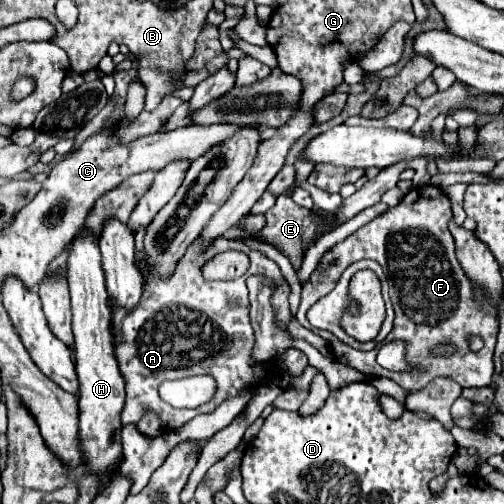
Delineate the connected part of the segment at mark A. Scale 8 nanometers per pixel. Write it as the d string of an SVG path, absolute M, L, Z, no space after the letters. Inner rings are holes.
M195 240L191 248L187 248L183 260L179 260L175 276L167 276L167 280L159 280L159 276L145 278L143 296L137 308L131 312L109 300L115 358L119 362L119 370L123 370L127 390L121 424L137 424L147 412L155 412L163 424L163 430L181 428L197 414L211 412L221 402L241 396L245 388L259 386L265 380L265 372L281 370L279 362L269 360L261 364L251 356L255 332L249 320L249 296L245 284L249 272L275 280L275 296L271 296L271 306L275 308L275 324L283 328L287 322L285 316L293 316L289 308L291 286L273 260L257 250L247 248L241 240L213 240L211 246L207 246L207 252L199 252L199 240ZM221 248L235 248L245 252L251 260L251 268L241 278L229 282L205 282L201 278L201 266L205 260L211 260L215 254L219 254ZM197 374L211 374L219 382L219 392L209 404L203 404L195 410L175 410L167 402L159 400L157 388L163 380L181 380L185 376Z

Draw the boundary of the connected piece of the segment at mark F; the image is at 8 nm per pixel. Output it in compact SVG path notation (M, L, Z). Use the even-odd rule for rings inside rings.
M421 186L413 188L395 208L389 208L385 214L377 216L369 224L361 226L357 232L347 236L343 242L335 244L331 250L323 254L317 268L309 276L307 282L303 282L301 290L301 304L297 310L297 320L305 328L311 328L315 334L325 338L331 344L333 356L353 366L355 370L363 372L365 376L385 376L395 380L403 390L415 392L427 386L435 376L449 376L461 384L461 388L469 386L489 386L493 376L493 350L497 342L499 322L495 316L495 310L487 304L479 304L473 298L473 288L469 278L459 268L459 262L455 258L455 244L453 236L449 232L449 220L453 218L451 212L451 200L439 190L437 186ZM371 258L377 260L385 274L389 274L391 280L391 302L395 308L395 322L393 330L389 332L387 340L407 340L407 364L427 360L425 372L387 372L385 368L379 368L375 356L383 342L375 346L371 352L355 350L327 330L313 328L307 320L307 310L323 296L327 296L341 274L345 266L361 260ZM471 336L481 336L485 346L479 352L471 352L467 340ZM437 342L451 342L457 348L457 354L451 358L435 358L431 356L431 348Z

